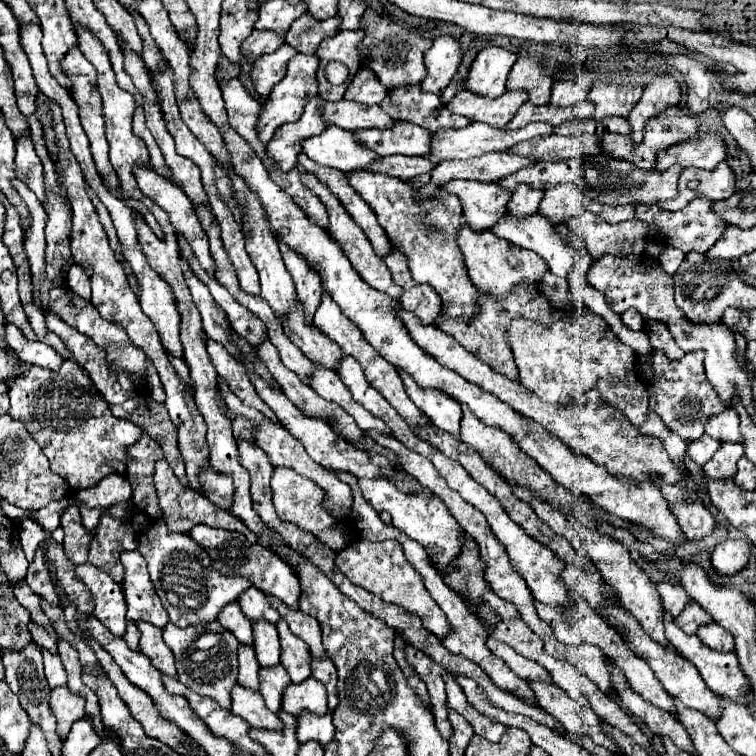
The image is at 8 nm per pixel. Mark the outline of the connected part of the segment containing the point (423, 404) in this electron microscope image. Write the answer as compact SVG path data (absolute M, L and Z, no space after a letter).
M398 368L398 374L404 382L406 394L430 418L430 422L436 428L460 438L460 418L462 418L460 404L454 398L450 398L448 394L440 392L438 388L420 388L412 380L412 376L404 372L402 368Z

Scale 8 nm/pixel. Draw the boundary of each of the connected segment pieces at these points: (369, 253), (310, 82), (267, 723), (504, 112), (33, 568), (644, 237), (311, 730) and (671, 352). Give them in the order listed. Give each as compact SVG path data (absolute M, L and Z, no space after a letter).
M300 168L300 172L304 172L304 184L324 202L324 206L326 206L326 210L328 210L328 216L330 216L328 232L330 232L330 236L340 244L340 248L344 250L344 254L348 256L348 260L352 262L352 266L354 266L354 270L360 274L360 278L362 278L364 282L368 282L372 288L376 288L376 290L380 290L380 292L384 292L384 294L388 294L388 296L392 296L392 298L398 300L404 290L402 290L400 284L394 282L392 272L388 270L388 266L384 264L384 260L380 260L380 256L376 256L376 252L372 250L372 244L368 244L368 238L364 236L364 230L348 216L348 212L344 212L344 206L340 204L340 200L336 200L336 196L332 196L332 192L328 192L328 188L324 188L324 184L320 184L320 182L316 180L316 176L308 174L308 172L302 170L302 168Z
M296 54L288 62L286 76L280 80L280 84L276 84L272 88L268 104L264 106L264 116L260 116L260 140L270 140L274 136L276 128L280 128L286 122L296 122L302 116L304 104L318 92L318 80L316 80L318 64L320 64L320 60L316 54Z
M238 684L232 690L232 712L244 718L252 728L266 728L266 730L284 728L278 714L266 708L260 692L244 692L244 688L240 688Z
M460 90L446 108L454 114L468 116L474 122L486 122L494 128L504 128L526 100L528 92L522 90L508 90L498 98L484 98L470 90Z
M38 548L38 552L36 552L36 560L34 560L34 562L30 564L30 568L28 568L26 582L30 584L32 592L36 592L42 600L46 600L48 604L58 606L60 600L58 600L58 594L56 594L56 590L54 590L54 586L52 586L52 582L50 582L48 568L46 568L46 564L44 564L44 556L42 556L40 548Z
M584 212L582 216L572 218L568 228L586 240L588 252L594 260L600 260L604 254L644 254L646 244L650 242L648 224L636 218L620 224L608 224L600 216Z
M304 712L298 722L298 740L304 742L318 742L320 746L326 746L334 738L334 726L332 726L332 716L330 712L324 716L312 716L310 712Z
M646 322L644 330L650 334L652 348L658 348L658 350L666 352L666 356L670 360L676 360L676 358L684 356L684 350L678 348L678 344L674 342L674 338L672 338L672 334L670 334L670 330L664 322Z

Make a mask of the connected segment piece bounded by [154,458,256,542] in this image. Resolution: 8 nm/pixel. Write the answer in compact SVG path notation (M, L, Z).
M160 458L156 462L156 472L154 472L154 482L156 482L156 494L158 494L158 506L162 510L162 516L160 520L166 522L168 526L168 532L170 534L176 534L176 532L182 532L182 534L188 534L190 528L194 524L208 524L212 528L224 528L224 530L236 530L236 532L242 532L244 536L248 536L248 540L256 542L256 536L252 536L252 532L248 532L248 528L244 528L244 522L236 516L232 516L228 510L222 510L220 506L216 506L214 502L206 500L202 494L194 492L192 488L184 488L180 484L180 480L176 480L170 464L166 462L166 458Z

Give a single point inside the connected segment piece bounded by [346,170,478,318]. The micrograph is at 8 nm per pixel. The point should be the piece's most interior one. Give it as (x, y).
(427, 236)

